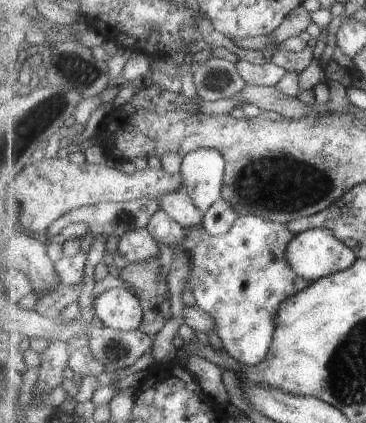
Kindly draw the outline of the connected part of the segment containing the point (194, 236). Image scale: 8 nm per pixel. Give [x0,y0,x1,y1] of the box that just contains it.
[182,214,299,366]

